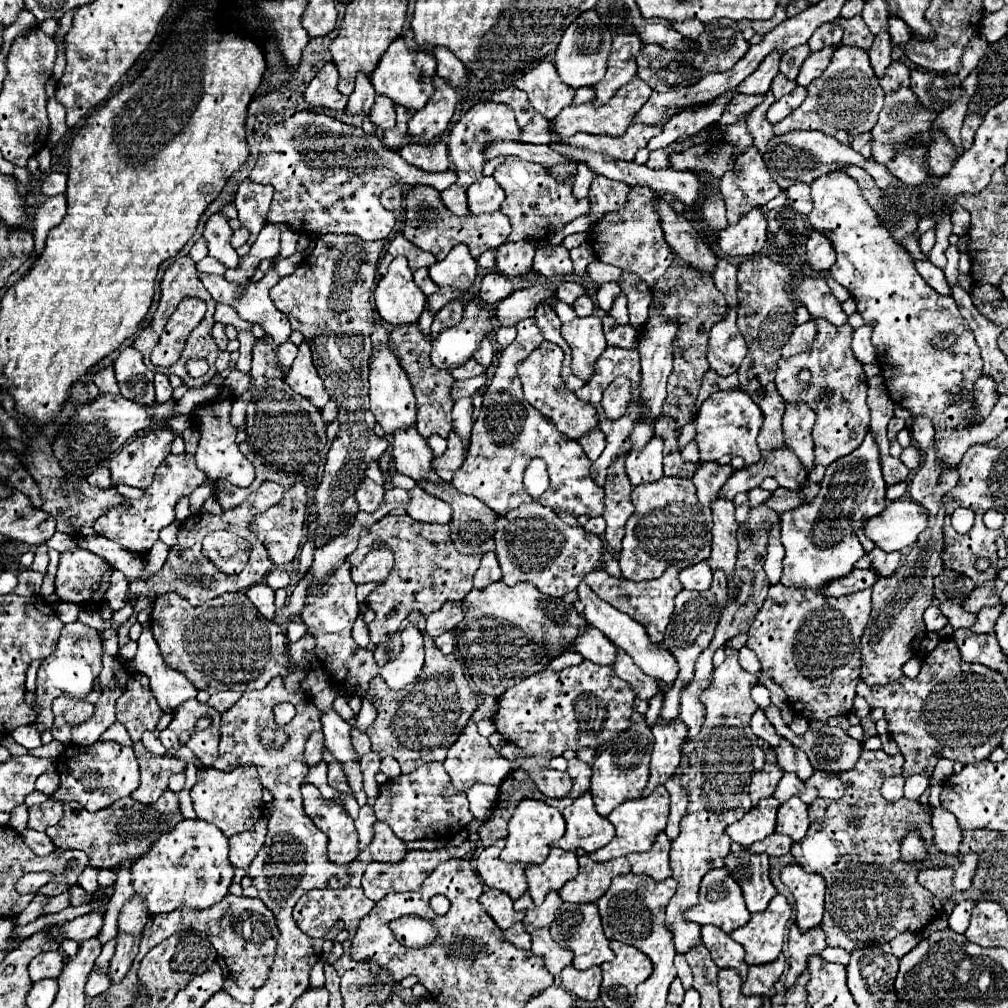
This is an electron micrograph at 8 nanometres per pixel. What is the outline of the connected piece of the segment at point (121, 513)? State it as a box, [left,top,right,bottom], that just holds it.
[94,453,206,555]

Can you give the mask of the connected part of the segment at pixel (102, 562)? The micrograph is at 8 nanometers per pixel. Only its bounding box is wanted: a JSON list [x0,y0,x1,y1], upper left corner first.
[56,547,116,609]

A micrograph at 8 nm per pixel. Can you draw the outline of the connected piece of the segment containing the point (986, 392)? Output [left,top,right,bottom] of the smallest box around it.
[974,375,998,421]

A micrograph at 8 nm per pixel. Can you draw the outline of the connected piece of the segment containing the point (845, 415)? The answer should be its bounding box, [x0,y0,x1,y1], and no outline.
[774,321,870,483]

